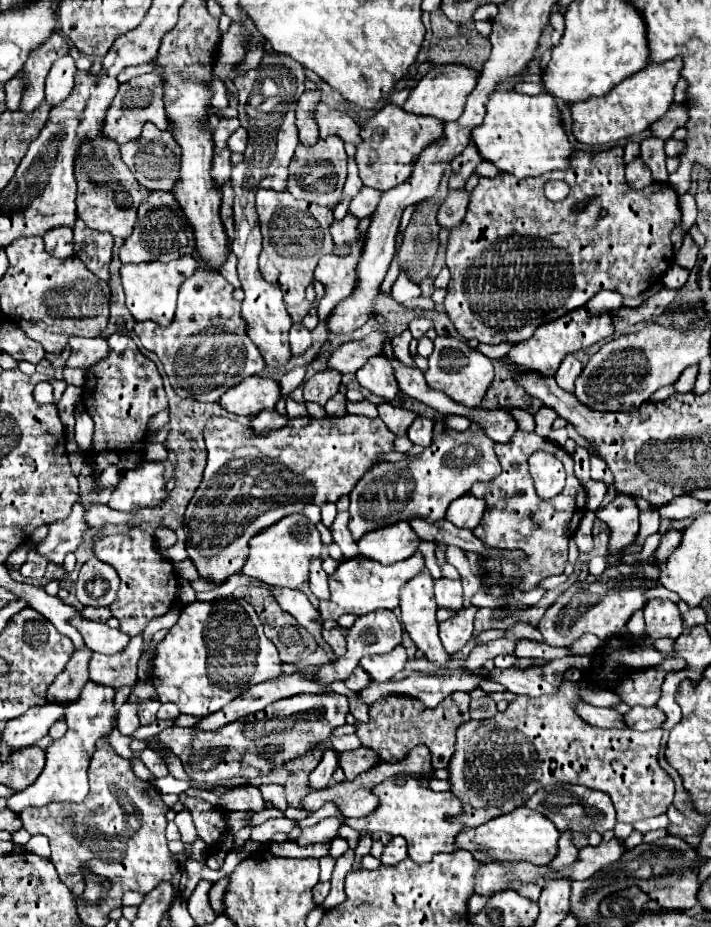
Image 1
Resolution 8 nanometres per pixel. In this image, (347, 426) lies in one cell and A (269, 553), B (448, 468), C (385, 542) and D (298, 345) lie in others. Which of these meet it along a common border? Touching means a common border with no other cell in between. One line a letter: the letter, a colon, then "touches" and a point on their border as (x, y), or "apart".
A: touches (263, 530)
B: touches (359, 481)
C: apart
D: apart

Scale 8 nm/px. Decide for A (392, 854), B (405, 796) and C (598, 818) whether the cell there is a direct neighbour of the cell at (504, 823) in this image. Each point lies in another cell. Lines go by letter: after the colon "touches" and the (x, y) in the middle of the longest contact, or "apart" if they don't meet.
A: apart
B: touches (456, 836)
C: touches (544, 817)

